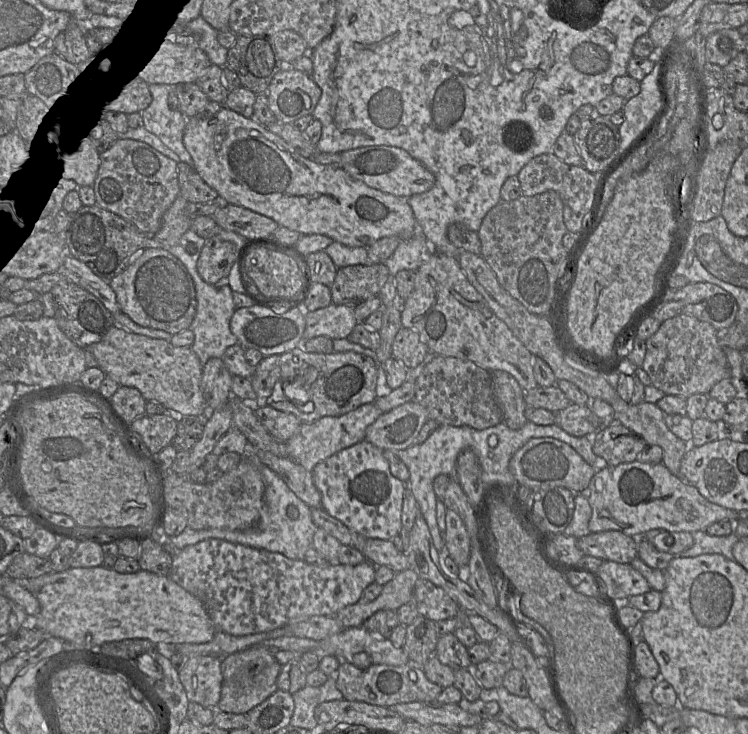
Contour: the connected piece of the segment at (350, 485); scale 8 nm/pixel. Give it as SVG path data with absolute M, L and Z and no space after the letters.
M364 439L319 462L311 473L321 494L322 508L352 531L366 538L391 540L402 529L402 506L407 485L391 474L384 450Z

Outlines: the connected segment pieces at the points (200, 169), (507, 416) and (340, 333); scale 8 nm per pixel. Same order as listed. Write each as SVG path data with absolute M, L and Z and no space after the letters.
M224 105L215 115L210 118L201 119L197 117L189 117L187 119L183 134L183 143L192 158L192 165L194 169L197 171L203 181L214 189L221 198L225 199L229 204L241 206L252 210L253 212L267 216L277 222L279 226L297 231L302 235L322 234L330 237L335 242L342 243L349 247L368 248L375 241L384 237L396 236L400 239L409 239L416 233L417 222L414 217L413 210L407 202L408 198L397 197L392 194L371 188L364 182L351 177L343 168L318 164L311 159L303 157L285 140L269 131L253 117L246 118L241 114L225 107Z
M502 370L492 371L491 380L494 396L503 412L502 422L512 430L522 428L527 422L525 391L511 374Z
M331 303L327 307L319 308L313 312L306 311L303 341L318 336L326 336L331 339L348 339L358 324L354 309L355 306Z

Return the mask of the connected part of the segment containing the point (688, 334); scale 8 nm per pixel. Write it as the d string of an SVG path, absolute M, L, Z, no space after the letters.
M681 313L667 319L645 343L646 354L641 367L652 385L665 395L689 397L693 394L709 394L716 383L731 379L726 354L718 341L718 331L694 316Z

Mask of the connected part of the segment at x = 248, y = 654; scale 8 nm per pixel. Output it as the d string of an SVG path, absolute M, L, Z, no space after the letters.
M249 647L221 659L223 680L216 711L246 714L278 690L277 678L282 665L274 652L265 647Z

